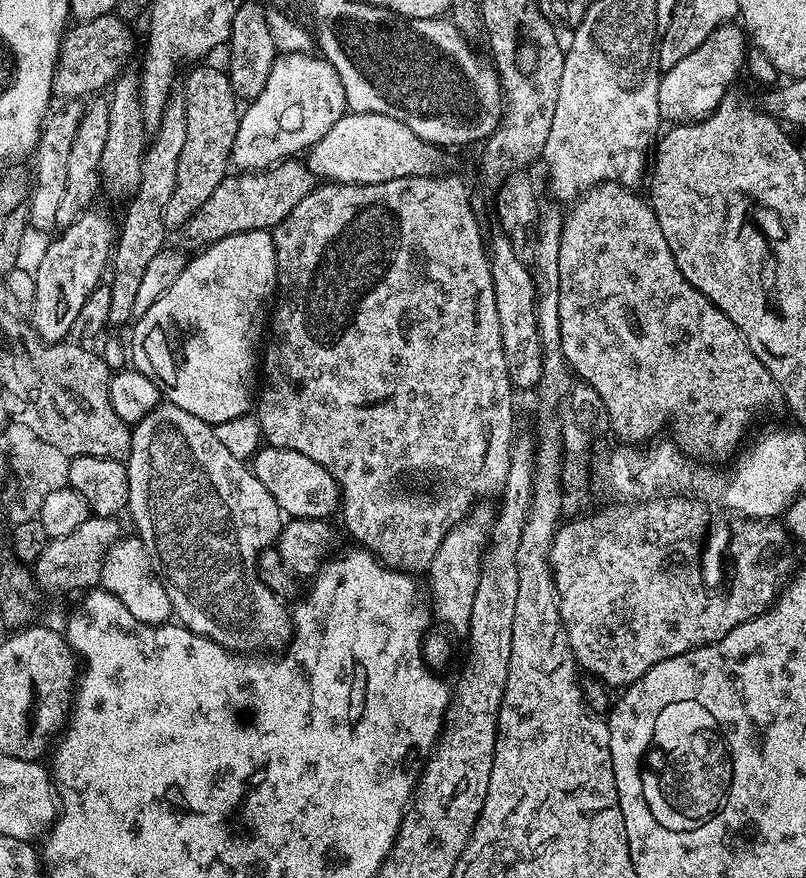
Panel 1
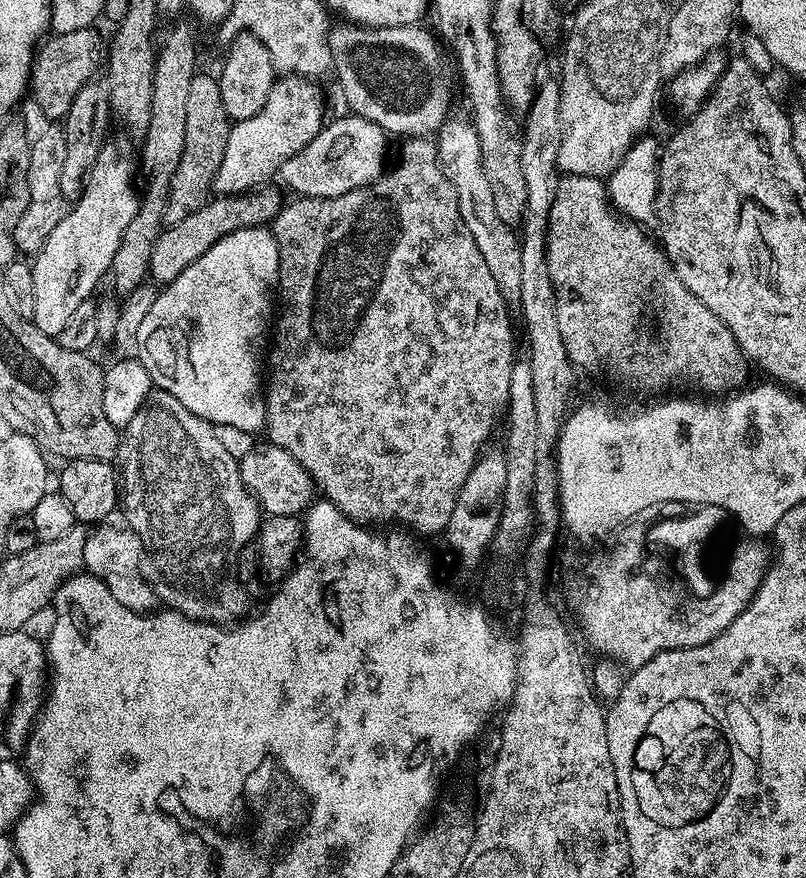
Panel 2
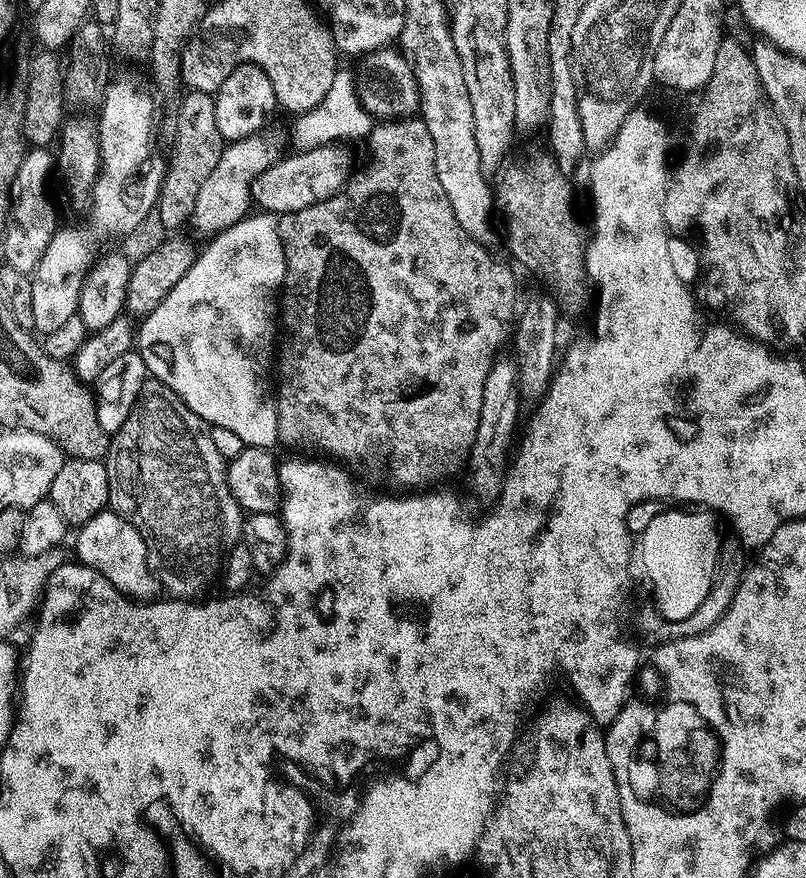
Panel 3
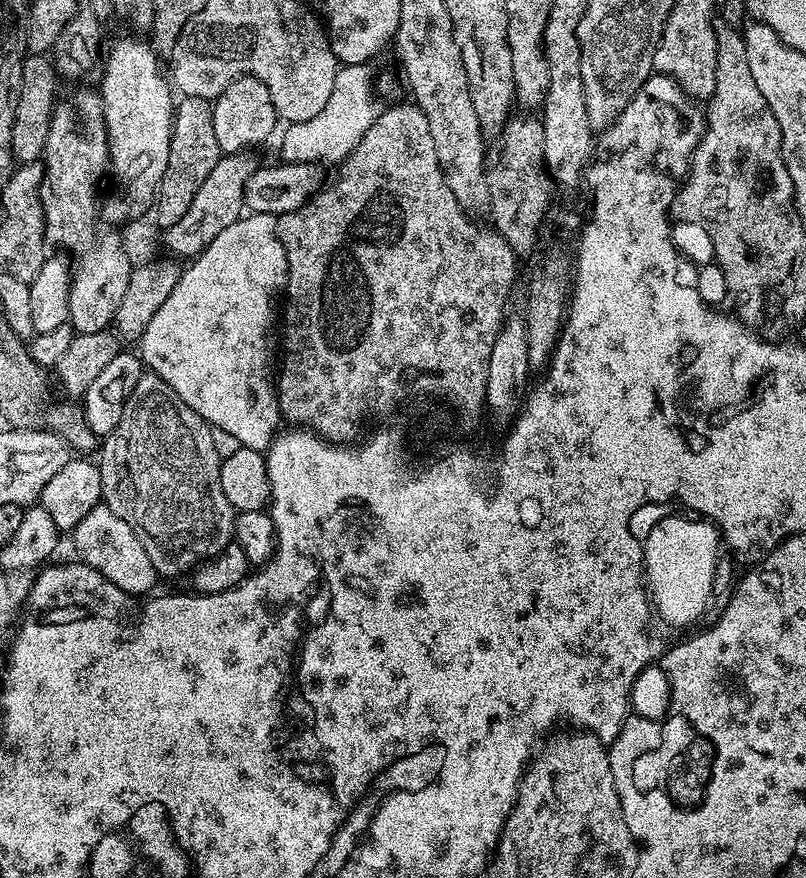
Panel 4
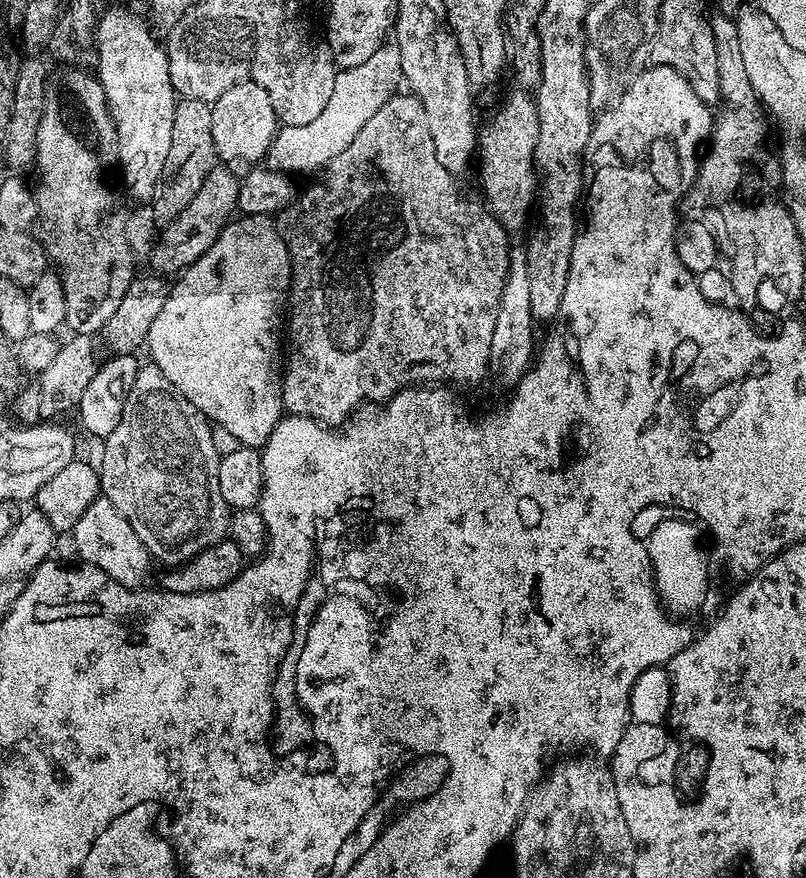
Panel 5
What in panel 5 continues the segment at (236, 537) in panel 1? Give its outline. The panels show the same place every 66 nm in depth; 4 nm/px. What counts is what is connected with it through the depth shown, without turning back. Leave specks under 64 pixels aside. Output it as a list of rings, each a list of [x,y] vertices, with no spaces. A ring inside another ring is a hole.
[[[141,363],[138,378],[134,378],[134,386],[130,386],[130,394],[126,394],[122,418],[118,426],[114,426],[114,434],[103,441],[104,453],[100,456],[98,471],[103,499],[110,501],[114,510],[134,526],[134,534],[142,538],[142,546],[146,546],[157,565],[184,564],[229,535],[230,509],[228,503],[220,499],[220,457],[214,450],[212,430],[209,420],[172,385],[156,364]]]

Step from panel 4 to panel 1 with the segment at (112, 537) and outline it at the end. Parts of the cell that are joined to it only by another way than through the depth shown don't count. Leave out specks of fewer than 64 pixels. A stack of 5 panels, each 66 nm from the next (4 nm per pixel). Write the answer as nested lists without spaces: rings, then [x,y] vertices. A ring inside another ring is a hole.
[[[135,534],[121,535],[110,546],[110,550],[104,555],[104,561],[100,563],[100,584],[105,592],[114,594],[114,598],[118,598],[118,602],[122,602],[122,606],[126,606],[126,610],[130,610],[130,614],[138,618],[138,622],[166,624],[173,619],[173,597],[154,571],[146,546]]]

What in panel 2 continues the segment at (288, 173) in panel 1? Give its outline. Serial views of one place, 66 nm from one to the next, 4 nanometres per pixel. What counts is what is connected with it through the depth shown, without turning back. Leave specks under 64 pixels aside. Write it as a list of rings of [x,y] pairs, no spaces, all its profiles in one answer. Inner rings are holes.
[[[261,186],[243,194],[217,195],[198,210],[194,210],[190,218],[182,218],[182,222],[167,225],[150,254],[149,277],[156,279],[160,286],[167,286],[174,278],[178,278],[178,274],[182,274],[182,270],[186,270],[186,266],[202,258],[202,254],[206,254],[210,246],[226,238],[226,234],[243,228],[258,228],[275,220],[282,207],[282,199],[280,200],[278,189],[268,187],[272,186]]]

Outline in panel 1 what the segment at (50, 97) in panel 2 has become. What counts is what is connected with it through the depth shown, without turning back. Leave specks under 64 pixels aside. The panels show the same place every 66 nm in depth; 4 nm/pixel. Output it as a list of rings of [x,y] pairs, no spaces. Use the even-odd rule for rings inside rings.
[[[116,14],[73,23],[60,42],[60,57],[52,79],[53,93],[59,99],[61,96],[61,101],[72,102],[89,94],[99,93],[96,92],[99,88],[107,89],[125,69],[127,64],[124,63],[131,58],[132,51],[136,48],[136,40],[128,28],[129,21]]]

